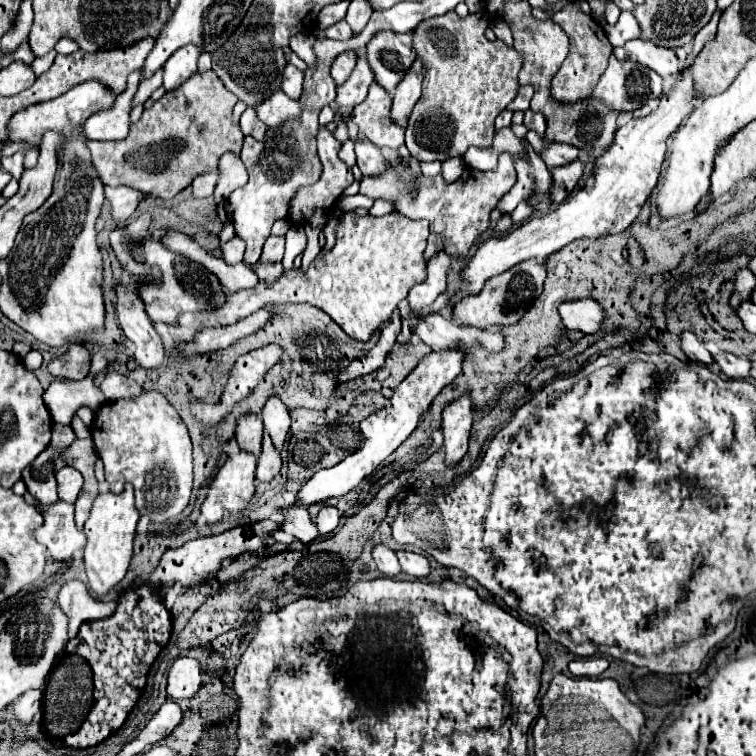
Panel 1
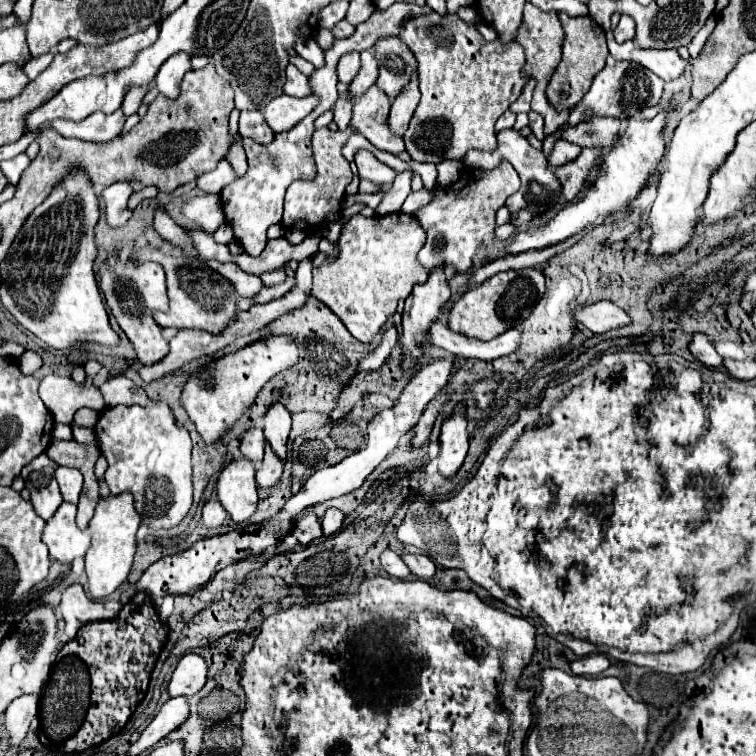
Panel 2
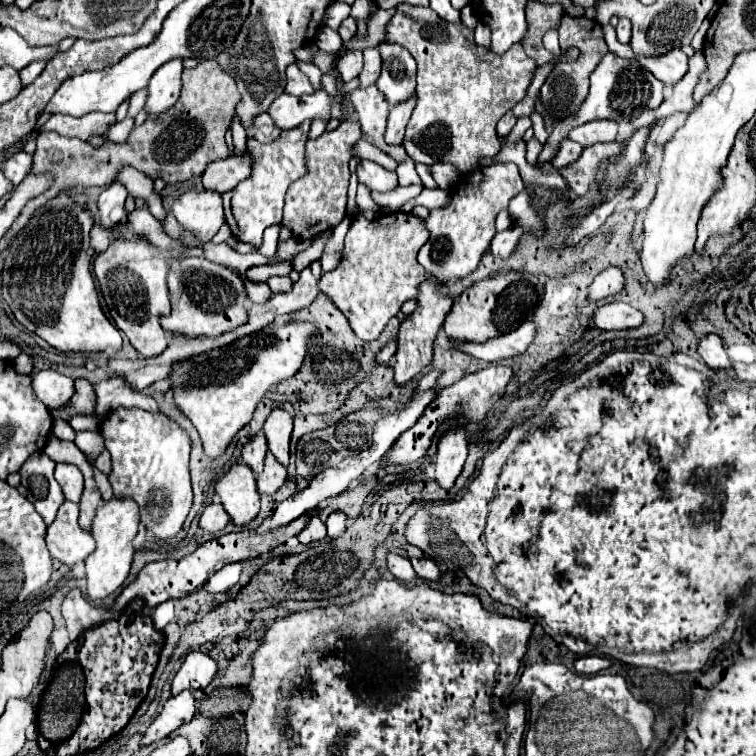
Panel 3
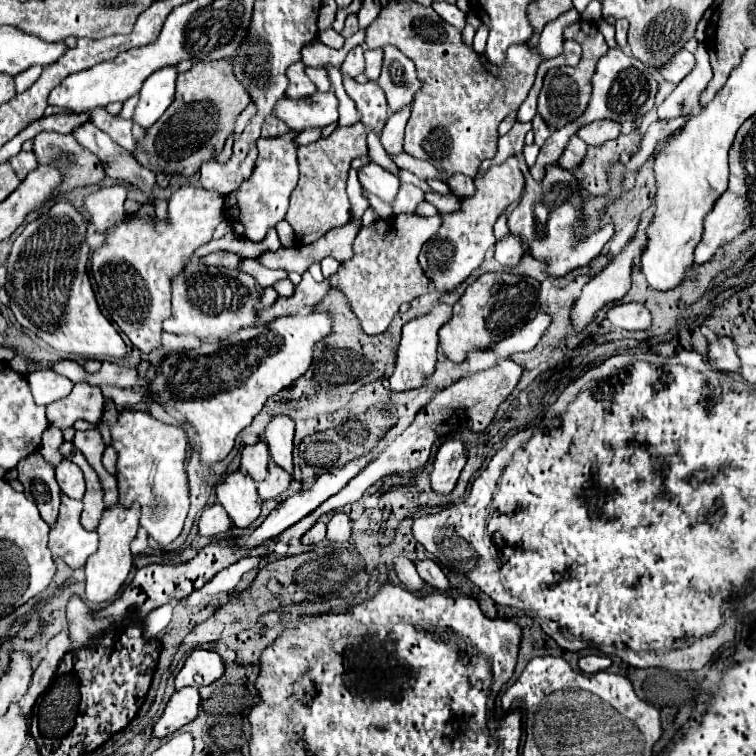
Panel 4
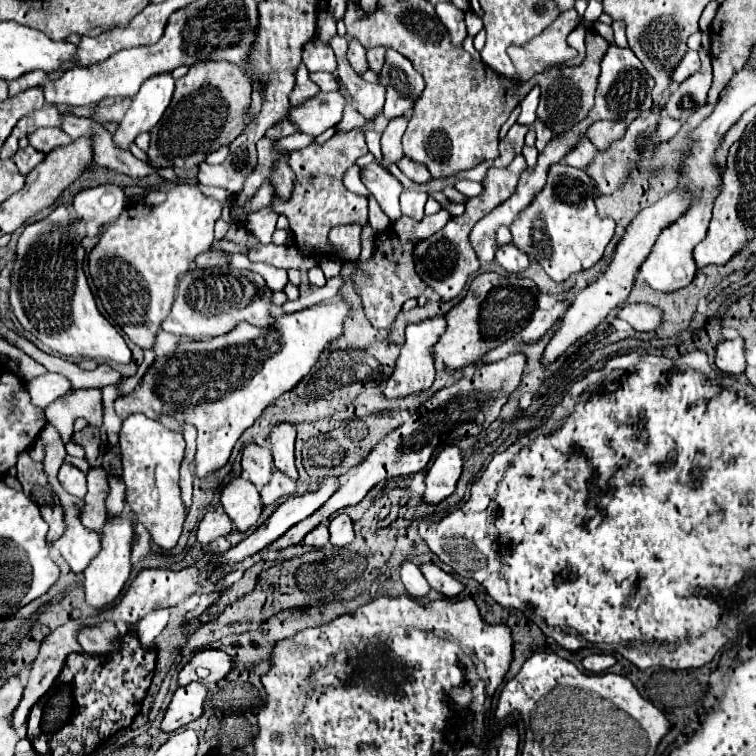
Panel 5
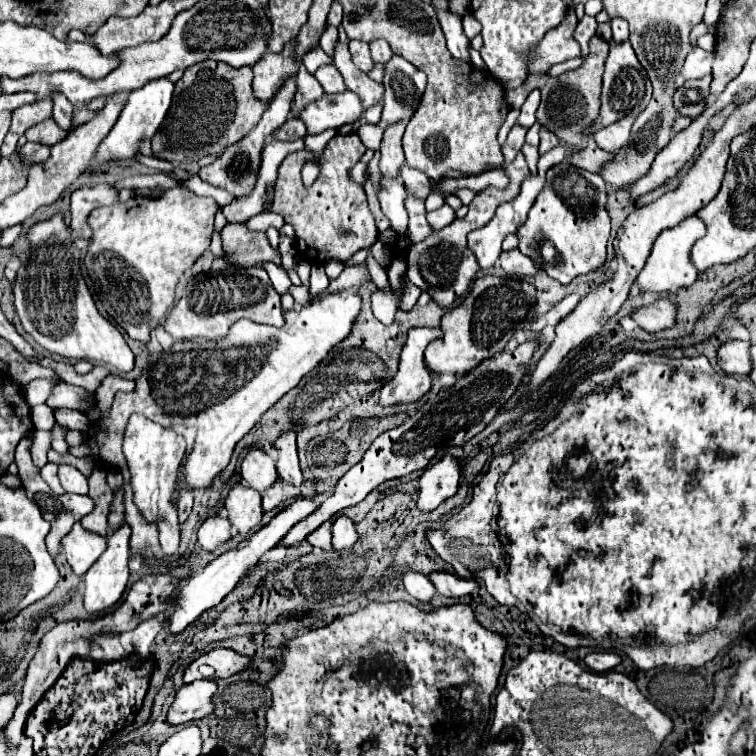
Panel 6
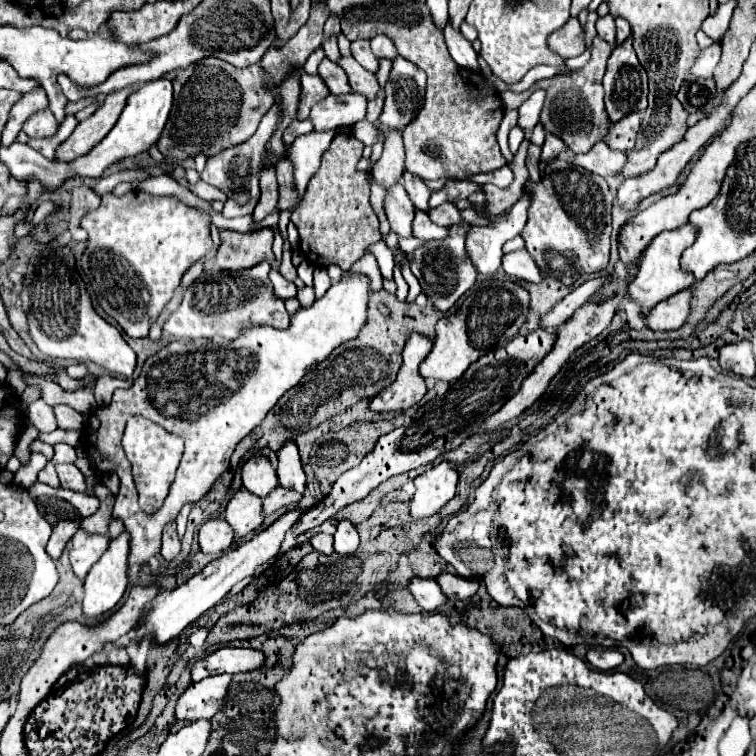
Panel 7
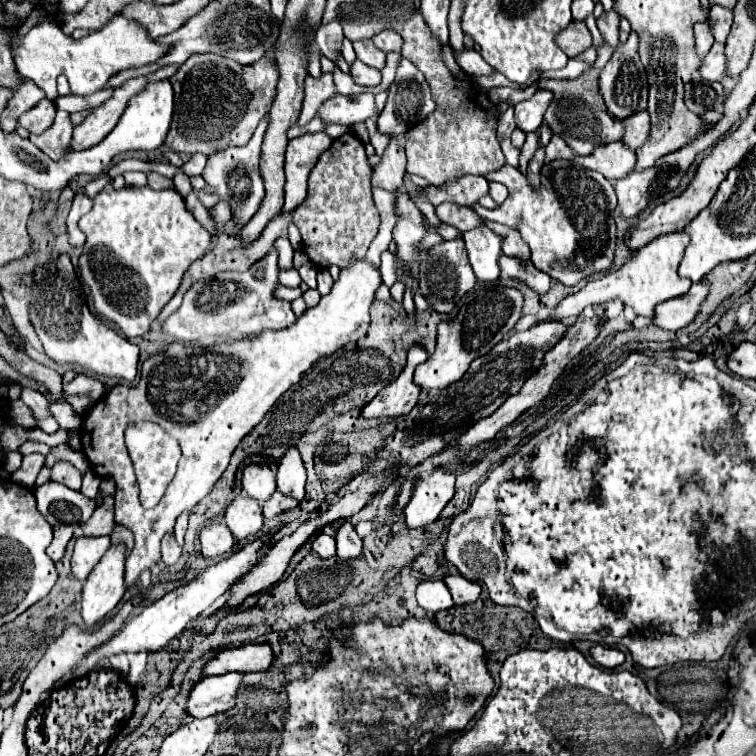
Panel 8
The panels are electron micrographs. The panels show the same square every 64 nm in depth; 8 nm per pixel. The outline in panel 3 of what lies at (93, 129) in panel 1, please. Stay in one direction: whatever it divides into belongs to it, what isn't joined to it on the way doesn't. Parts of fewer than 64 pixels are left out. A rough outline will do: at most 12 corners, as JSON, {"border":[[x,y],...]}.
{"border":[[90,112],[82,118],[54,114],[42,130],[88,140],[106,138],[116,114]]}

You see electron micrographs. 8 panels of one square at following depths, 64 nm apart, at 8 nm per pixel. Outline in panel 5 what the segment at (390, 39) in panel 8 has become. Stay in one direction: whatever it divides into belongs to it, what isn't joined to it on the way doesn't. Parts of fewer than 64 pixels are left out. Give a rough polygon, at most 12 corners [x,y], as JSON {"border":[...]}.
{"border":[[370,48],[366,52],[372,72],[380,72],[386,48]]}

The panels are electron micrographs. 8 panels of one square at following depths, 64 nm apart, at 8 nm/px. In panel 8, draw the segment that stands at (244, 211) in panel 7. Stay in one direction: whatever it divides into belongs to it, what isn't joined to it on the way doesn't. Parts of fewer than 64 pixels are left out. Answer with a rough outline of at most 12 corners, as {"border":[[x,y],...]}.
{"border":[[224,202],[210,208],[216,230],[224,230],[222,224],[230,220],[230,206]]}

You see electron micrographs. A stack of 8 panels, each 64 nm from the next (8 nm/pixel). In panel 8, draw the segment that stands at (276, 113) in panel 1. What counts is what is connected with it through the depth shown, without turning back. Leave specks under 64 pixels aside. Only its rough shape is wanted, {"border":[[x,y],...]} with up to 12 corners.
{"border":[[372,92],[336,94],[318,108],[324,126],[378,116]]}

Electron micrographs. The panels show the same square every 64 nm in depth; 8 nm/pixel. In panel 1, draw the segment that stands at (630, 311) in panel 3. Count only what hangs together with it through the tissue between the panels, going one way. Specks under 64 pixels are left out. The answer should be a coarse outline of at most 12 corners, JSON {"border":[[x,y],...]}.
{"border":[[570,300],[560,308],[566,330],[596,334],[604,310],[594,300]]}

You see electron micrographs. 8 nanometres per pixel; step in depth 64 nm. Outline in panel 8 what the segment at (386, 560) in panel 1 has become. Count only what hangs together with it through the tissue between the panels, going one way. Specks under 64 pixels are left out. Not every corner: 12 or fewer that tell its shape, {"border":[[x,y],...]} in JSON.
{"border":[[426,580],[416,586],[418,604],[426,612],[454,606],[442,580]]}

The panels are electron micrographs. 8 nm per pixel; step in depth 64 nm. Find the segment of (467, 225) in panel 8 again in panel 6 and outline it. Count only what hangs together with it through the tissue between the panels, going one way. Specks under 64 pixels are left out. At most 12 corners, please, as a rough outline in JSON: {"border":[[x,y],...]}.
{"border":[[444,204],[426,216],[434,230],[442,230],[456,218],[454,210]]}

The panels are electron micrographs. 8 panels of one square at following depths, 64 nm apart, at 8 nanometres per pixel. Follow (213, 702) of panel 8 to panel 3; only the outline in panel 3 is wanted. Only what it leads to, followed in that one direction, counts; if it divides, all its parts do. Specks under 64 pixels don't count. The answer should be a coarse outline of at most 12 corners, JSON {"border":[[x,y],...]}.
{"border":[[180,692],[144,732],[142,744],[168,738],[194,718],[190,692]]}

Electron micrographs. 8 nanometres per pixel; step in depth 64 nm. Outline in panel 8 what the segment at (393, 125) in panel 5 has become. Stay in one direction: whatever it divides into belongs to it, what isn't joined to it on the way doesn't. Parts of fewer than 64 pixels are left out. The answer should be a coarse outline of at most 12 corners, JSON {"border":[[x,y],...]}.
{"border":[[392,136],[372,168],[372,186],[400,190],[406,174],[404,146]]}

